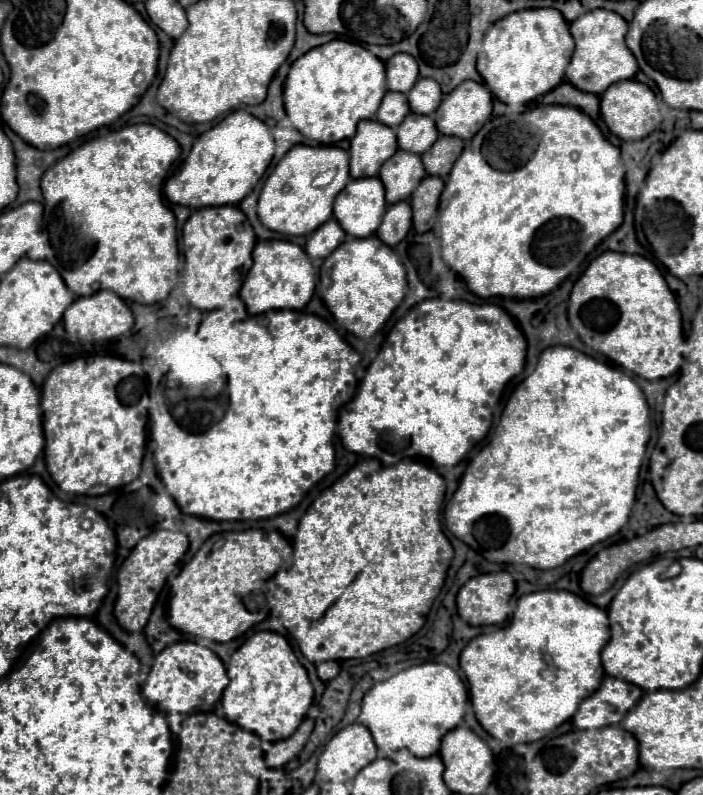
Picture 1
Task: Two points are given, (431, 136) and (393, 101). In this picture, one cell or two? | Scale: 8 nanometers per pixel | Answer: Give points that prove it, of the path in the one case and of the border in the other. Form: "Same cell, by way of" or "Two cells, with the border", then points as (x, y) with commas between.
Two cells, with the border (395, 129), (401, 124), (401, 121), (404, 121), (404, 118), (409, 113), (411, 113)

